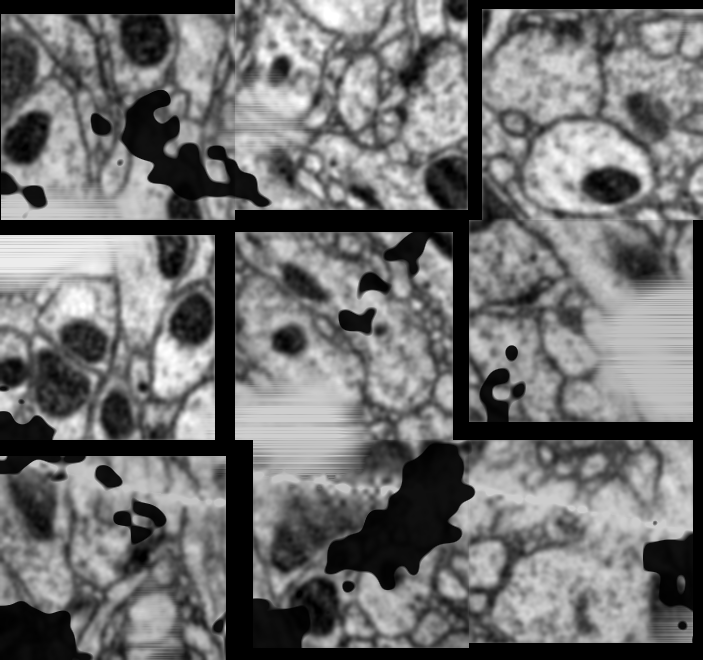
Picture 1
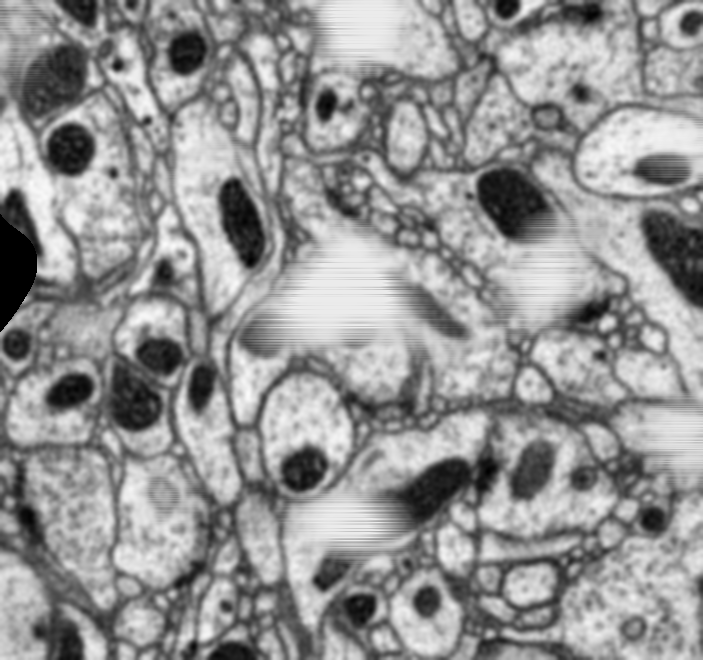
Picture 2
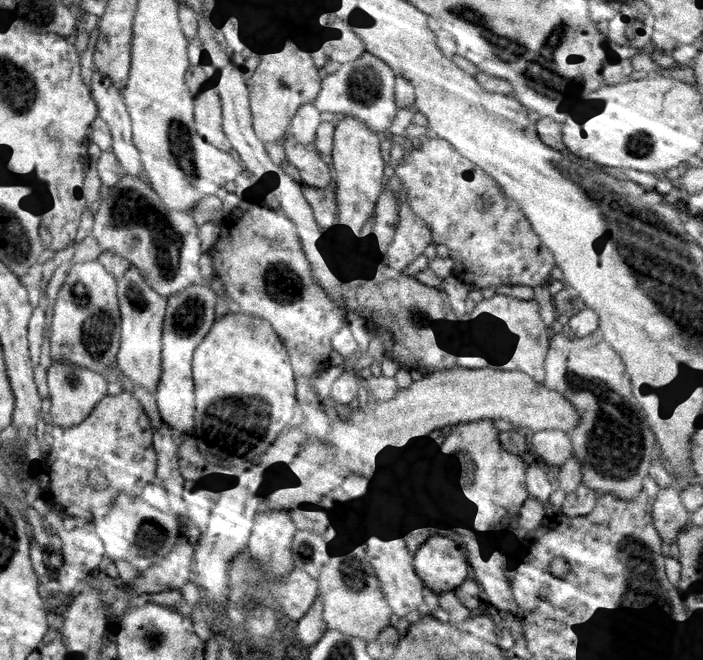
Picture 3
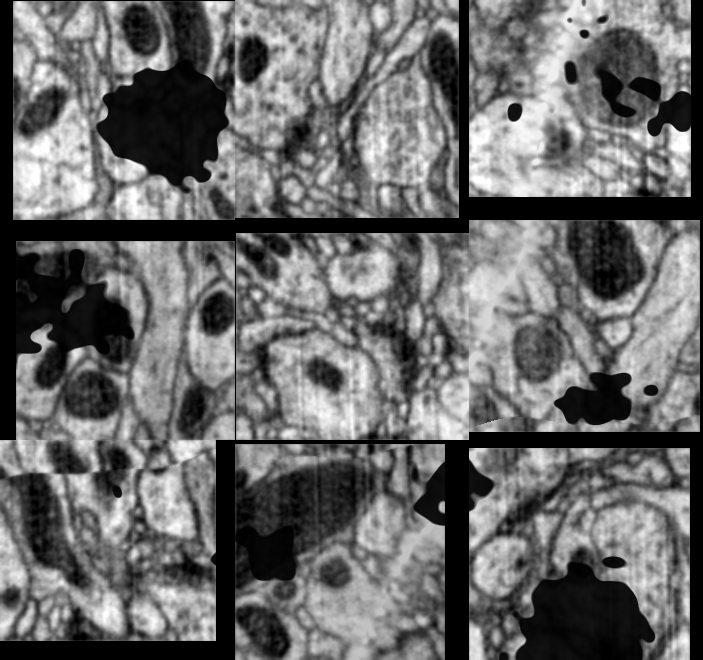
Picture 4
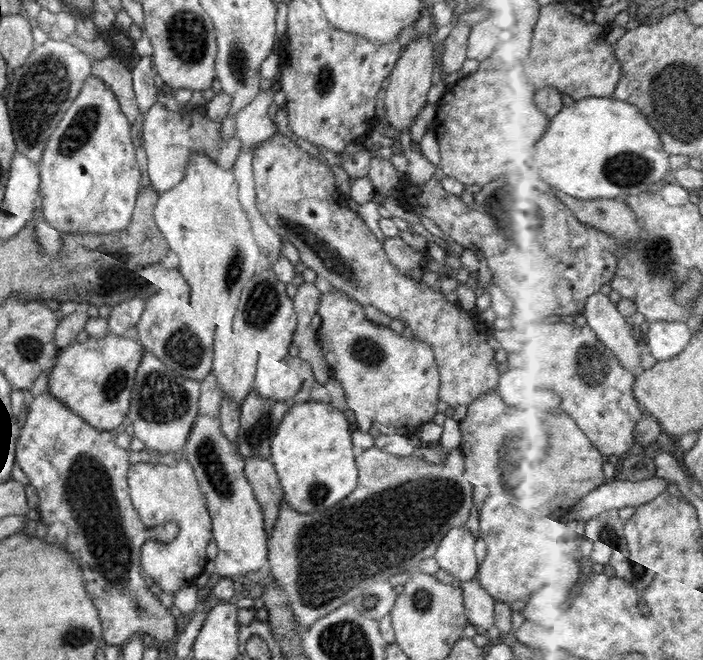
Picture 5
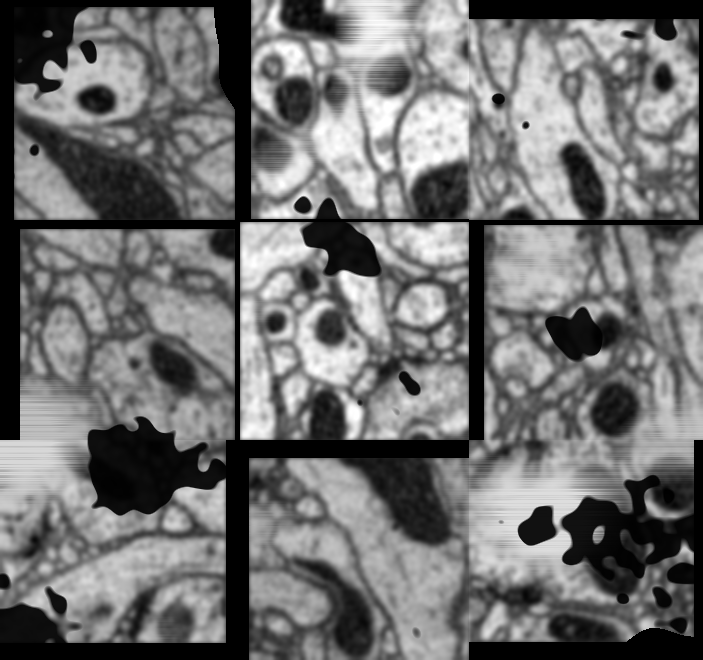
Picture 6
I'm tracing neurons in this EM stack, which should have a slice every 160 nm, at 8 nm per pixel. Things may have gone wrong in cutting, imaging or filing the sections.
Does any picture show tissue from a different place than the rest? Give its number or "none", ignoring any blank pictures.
none

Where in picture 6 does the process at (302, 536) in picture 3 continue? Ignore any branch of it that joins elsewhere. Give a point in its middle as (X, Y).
(277, 321)

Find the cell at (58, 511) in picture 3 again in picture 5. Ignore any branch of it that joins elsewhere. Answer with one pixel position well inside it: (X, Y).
(160, 493)

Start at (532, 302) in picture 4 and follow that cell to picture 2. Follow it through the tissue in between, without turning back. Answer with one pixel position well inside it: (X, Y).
(651, 377)

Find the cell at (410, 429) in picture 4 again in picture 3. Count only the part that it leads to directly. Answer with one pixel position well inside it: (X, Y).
(474, 480)

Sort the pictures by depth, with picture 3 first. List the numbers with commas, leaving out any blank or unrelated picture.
3, 6, 2, 1, 5, 4

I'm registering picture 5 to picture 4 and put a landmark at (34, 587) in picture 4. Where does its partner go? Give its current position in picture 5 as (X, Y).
(108, 628)

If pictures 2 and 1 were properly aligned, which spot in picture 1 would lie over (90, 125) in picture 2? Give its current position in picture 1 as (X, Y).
(46, 115)

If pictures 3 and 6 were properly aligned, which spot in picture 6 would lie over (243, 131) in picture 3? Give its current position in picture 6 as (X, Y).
(634, 139)

